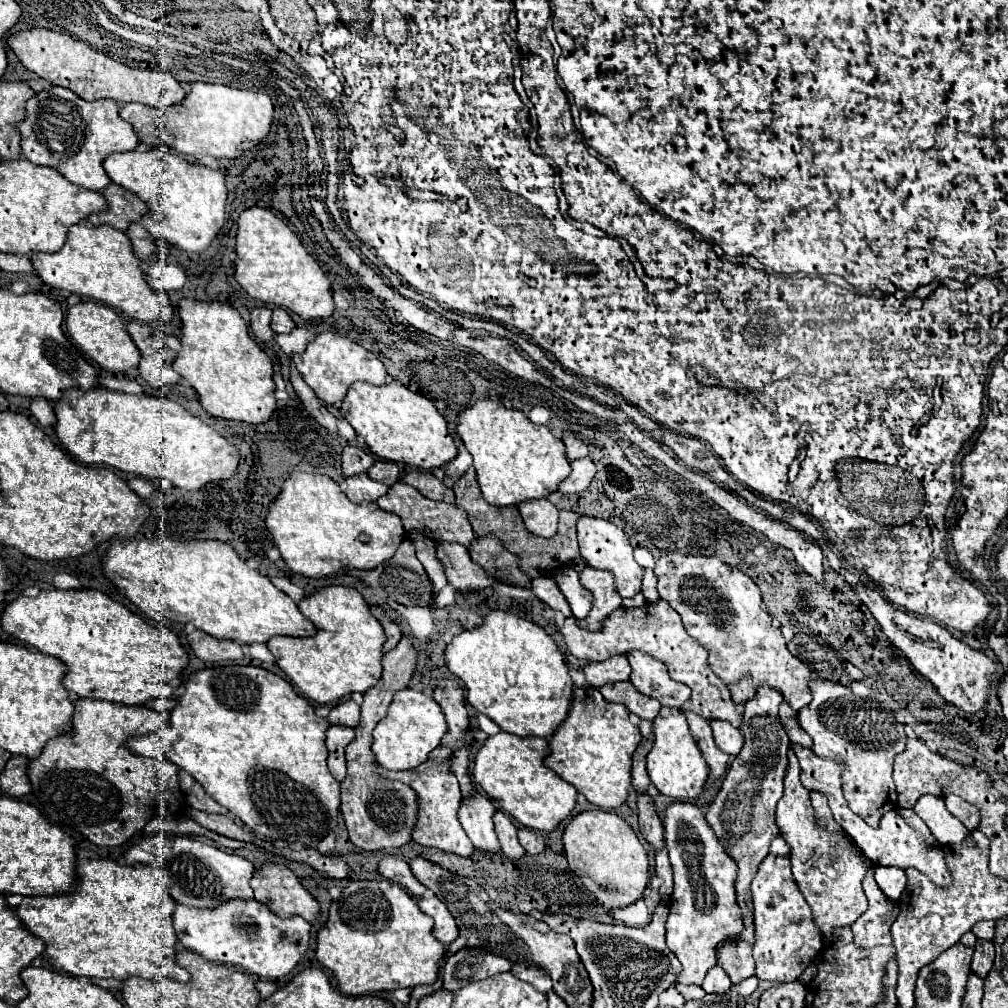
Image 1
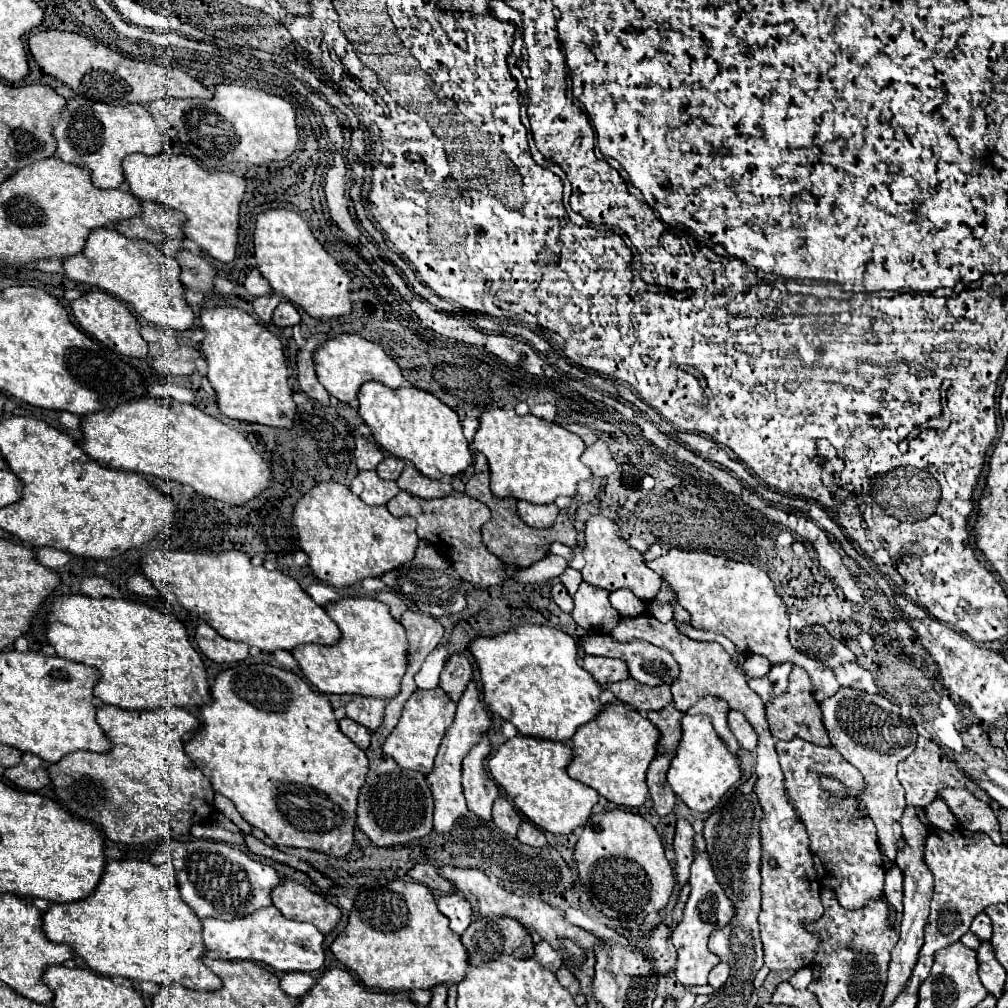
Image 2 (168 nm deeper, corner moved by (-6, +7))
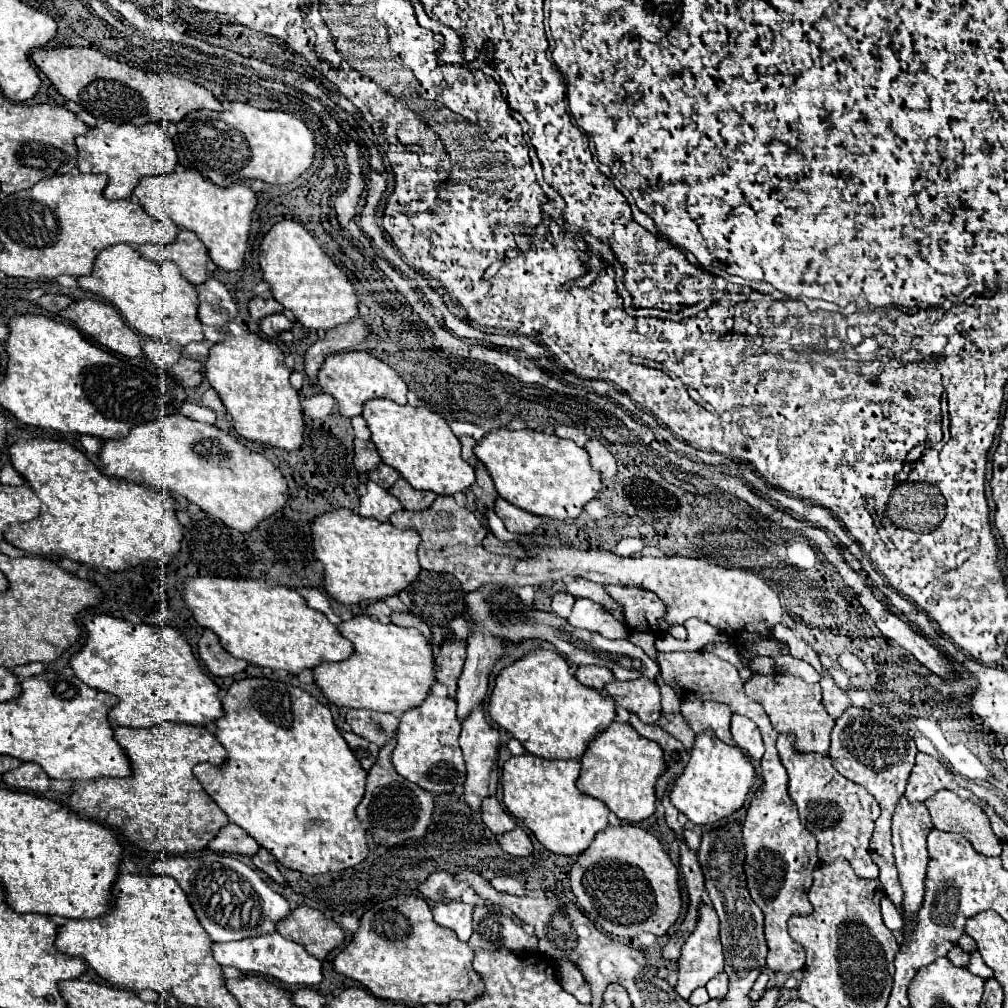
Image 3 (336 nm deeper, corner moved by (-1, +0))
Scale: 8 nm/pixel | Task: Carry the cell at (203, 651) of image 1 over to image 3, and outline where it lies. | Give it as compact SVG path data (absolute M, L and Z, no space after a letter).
M211 630L203 632L201 640L197 642L197 652L213 676L233 676L247 666L245 660L233 658L229 652L225 652L219 638Z

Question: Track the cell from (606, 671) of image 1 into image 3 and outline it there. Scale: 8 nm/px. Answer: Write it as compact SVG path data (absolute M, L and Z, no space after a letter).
M579 666L575 676L577 676L577 680L581 684L585 684L589 688L595 688L599 692L605 688L605 684L615 680L615 676L607 668L603 668L603 666Z

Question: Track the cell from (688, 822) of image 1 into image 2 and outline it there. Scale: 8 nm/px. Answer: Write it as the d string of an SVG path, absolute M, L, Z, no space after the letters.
M696 849L696 859L692 863L692 875L690 875L690 887L692 887L692 893L690 893L688 903L684 907L684 919L676 925L676 929L672 933L672 943L678 951L676 977L684 987L708 985L708 973L714 969L716 963L720 963L718 955L714 955L708 949L708 937L712 931L728 925L732 915L736 913L732 901L724 895L722 887L716 881L716 875L712 871L712 865L710 865L706 851Z

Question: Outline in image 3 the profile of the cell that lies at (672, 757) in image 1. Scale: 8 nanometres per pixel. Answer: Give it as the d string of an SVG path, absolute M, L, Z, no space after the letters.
M705 730L695 736L695 746L689 756L689 764L675 780L669 794L679 812L695 824L713 824L743 806L747 792L751 792L755 784L755 768L737 746L727 746L715 734Z

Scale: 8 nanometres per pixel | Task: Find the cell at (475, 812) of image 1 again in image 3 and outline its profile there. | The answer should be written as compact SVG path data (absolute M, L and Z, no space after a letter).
M475 708L467 720L461 724L459 744L465 758L465 782L463 782L463 798L471 806L471 810L481 812L481 802L497 792L499 768L497 768L497 748L499 748L499 732L485 720L483 708Z

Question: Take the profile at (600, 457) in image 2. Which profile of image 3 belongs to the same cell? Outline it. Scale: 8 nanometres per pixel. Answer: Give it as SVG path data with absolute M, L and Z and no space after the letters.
M589 440L585 444L585 450L589 452L591 466L601 474L603 480L609 480L617 474L617 464L615 464L613 454L599 440Z

